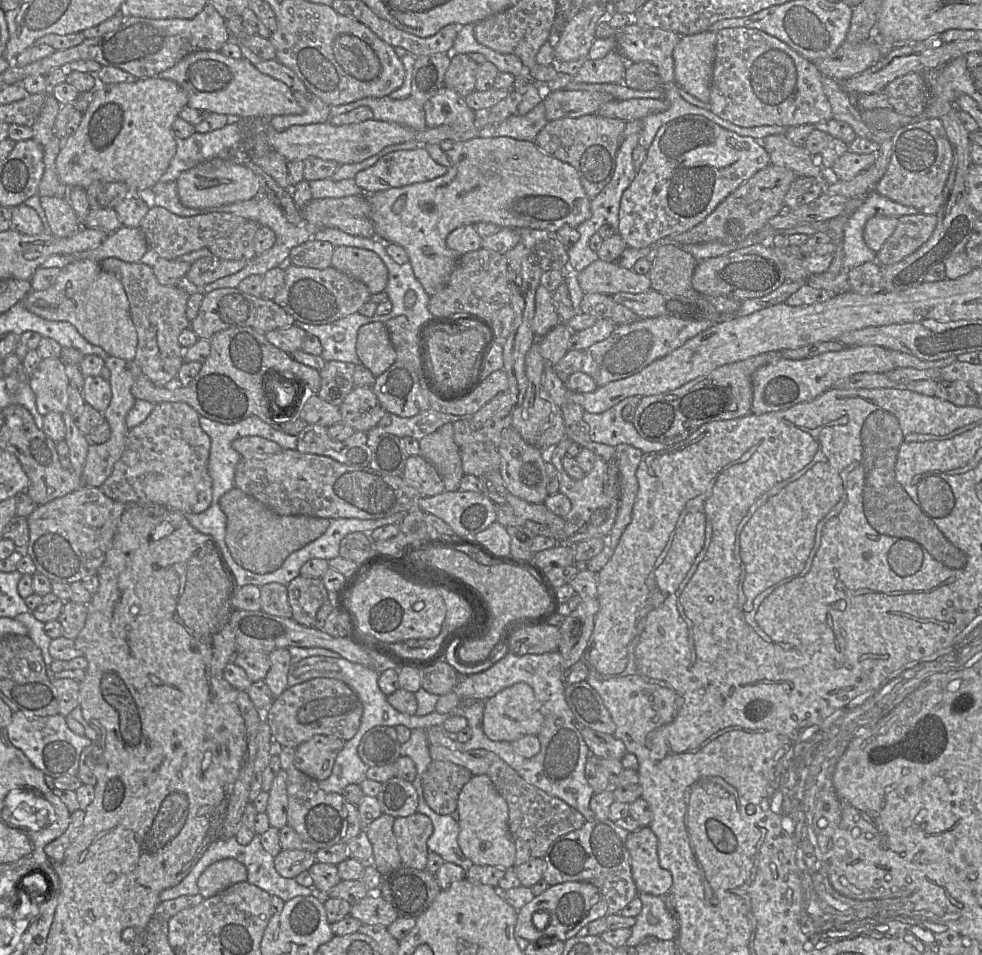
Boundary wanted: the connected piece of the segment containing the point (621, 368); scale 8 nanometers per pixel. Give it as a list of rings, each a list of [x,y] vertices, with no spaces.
[[[676,316],[640,318],[631,324],[618,325],[608,338],[593,344],[585,351],[581,371],[591,376],[598,387],[604,386],[638,373],[712,326],[710,321]]]

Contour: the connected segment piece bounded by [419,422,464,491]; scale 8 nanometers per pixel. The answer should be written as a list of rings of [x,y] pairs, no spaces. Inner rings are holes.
[[[448,422],[420,441],[421,456],[438,472],[446,491],[457,491],[464,475],[453,423]]]

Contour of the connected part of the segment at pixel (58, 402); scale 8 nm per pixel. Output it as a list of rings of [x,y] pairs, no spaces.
[[[45,358],[29,376],[28,384],[36,397],[38,412],[43,416],[50,411],[64,413],[69,408],[65,364],[60,358]]]

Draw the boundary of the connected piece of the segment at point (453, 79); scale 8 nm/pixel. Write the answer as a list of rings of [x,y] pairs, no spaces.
[[[454,54],[445,74],[444,85],[462,97],[475,90],[479,65],[468,54]]]

